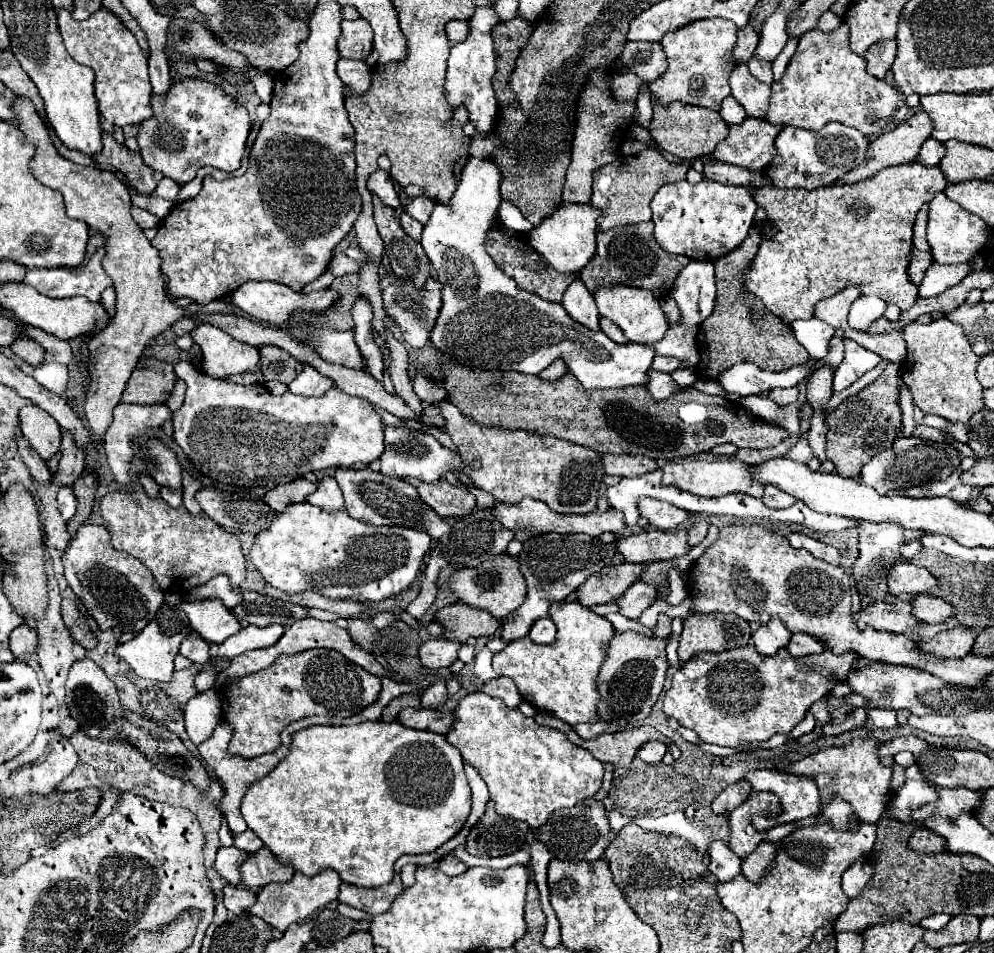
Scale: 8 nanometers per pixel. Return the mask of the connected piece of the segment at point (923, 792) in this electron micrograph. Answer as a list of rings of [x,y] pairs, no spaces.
[[[911,765],[905,771],[905,785],[895,793],[891,801],[889,815],[901,821],[913,821],[913,811],[923,807],[925,803],[933,803],[939,799],[937,787],[927,783],[917,765]]]

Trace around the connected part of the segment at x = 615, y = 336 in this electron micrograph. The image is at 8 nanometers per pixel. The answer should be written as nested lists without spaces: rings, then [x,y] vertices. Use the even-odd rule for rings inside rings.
[[[601,317],[601,319],[599,319],[599,325],[601,325],[601,331],[603,331],[605,335],[609,335],[615,343],[627,343],[627,337],[623,335],[623,331],[621,331],[613,321]]]

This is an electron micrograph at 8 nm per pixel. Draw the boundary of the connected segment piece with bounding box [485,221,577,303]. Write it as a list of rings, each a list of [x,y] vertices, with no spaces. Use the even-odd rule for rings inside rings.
[[[495,221],[493,227],[487,231],[487,239],[485,239],[485,249],[491,255],[491,259],[495,261],[495,265],[509,277],[515,279],[515,283],[529,293],[535,293],[537,297],[543,297],[545,301],[553,301],[553,303],[561,303],[563,299],[563,291],[575,281],[577,275],[573,273],[559,273],[553,271],[547,261],[543,259],[543,255],[539,255],[527,239],[527,233],[519,233],[519,231],[511,231],[507,229],[501,221]]]

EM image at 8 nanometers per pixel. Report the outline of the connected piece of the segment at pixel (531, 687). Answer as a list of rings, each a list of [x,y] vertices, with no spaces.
[[[577,601],[551,605],[551,619],[557,625],[555,643],[537,645],[527,641],[527,637],[511,641],[503,651],[493,655],[493,669],[497,675],[513,679],[521,697],[539,711],[551,711],[571,727],[577,723],[595,723],[599,721],[599,691],[595,679],[607,657],[615,629],[605,617],[595,615]]]

